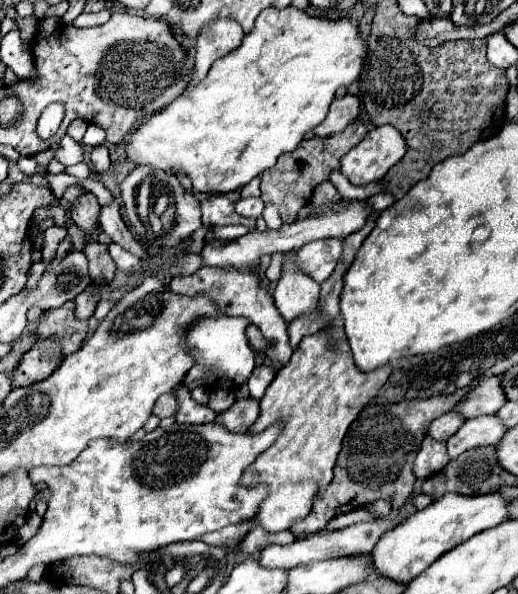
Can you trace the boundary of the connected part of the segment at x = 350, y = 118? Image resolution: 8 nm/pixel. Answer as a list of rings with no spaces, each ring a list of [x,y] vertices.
[[[347,94],[343,98],[335,98],[335,102],[329,108],[325,122],[319,124],[313,132],[317,136],[327,138],[327,136],[337,134],[343,128],[347,128],[351,122],[355,122],[355,118],[359,118],[359,98]]]

